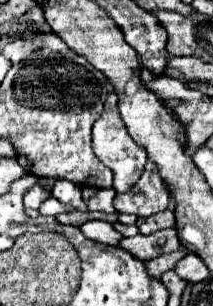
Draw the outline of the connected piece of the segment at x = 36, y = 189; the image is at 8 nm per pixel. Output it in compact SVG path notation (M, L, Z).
M38 182L24 194L24 206L26 208L38 208L44 200L48 200L52 194L48 190L44 190Z

